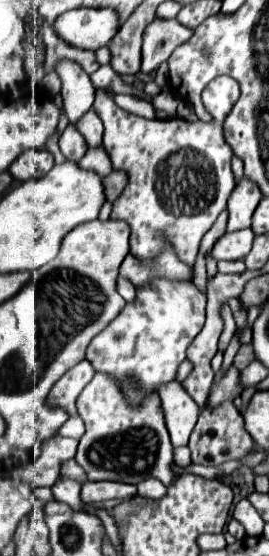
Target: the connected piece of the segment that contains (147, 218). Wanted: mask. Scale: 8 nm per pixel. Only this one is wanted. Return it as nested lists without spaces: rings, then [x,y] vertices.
[[[96,89],[96,95],[98,97],[94,101],[94,111],[98,111],[104,123],[102,145],[112,161],[112,167],[128,171],[128,177],[130,177],[128,189],[124,189],[124,193],[120,195],[120,201],[114,201],[114,209],[110,215],[112,219],[122,219],[132,227],[130,253],[136,255],[138,259],[150,259],[162,249],[164,237],[166,237],[176,247],[178,257],[182,257],[184,263],[194,265],[204,233],[212,227],[216,217],[226,209],[226,201],[232,189],[236,187],[236,177],[230,167],[230,159],[234,153],[224,139],[222,123],[186,121],[180,117],[144,119],[120,109],[114,101],[106,97],[102,89]]]

